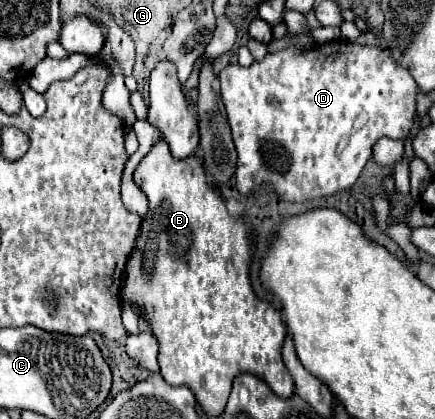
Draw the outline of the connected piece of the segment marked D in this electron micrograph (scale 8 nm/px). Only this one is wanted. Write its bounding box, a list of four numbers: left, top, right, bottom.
[221,41,417,201]

